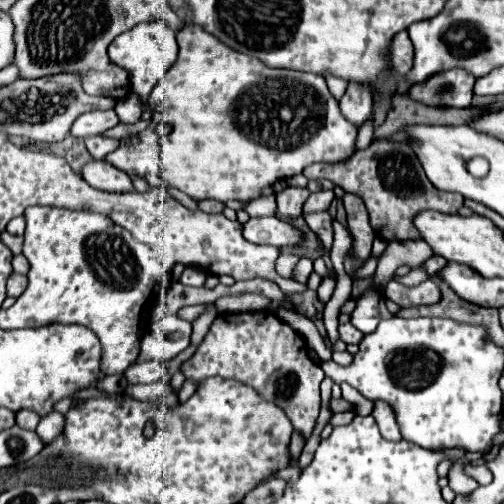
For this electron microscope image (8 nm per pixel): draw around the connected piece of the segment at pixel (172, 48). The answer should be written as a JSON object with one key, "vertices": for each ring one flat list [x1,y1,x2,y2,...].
{"vertices":[[140,23,134,29,118,35,112,45,108,47,108,55,110,59,124,67,130,73,132,79,132,91,140,97,140,103,144,105,144,109,148,109,148,95,154,87,154,83,158,81,160,75,164,75,168,71,168,67,176,61,178,55,178,45,176,45,176,35,170,27,166,27,164,23]]}

